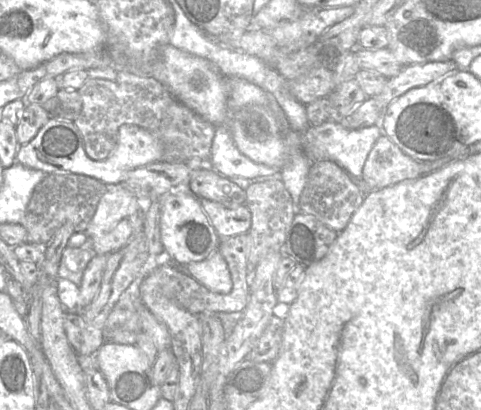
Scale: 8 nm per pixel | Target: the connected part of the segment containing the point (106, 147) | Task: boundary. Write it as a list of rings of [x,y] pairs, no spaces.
[[[174,98],[167,109],[166,129],[158,136],[136,125],[122,125],[118,131],[118,139],[107,134],[83,133],[73,120],[50,119],[28,143],[20,146],[16,163],[26,167],[49,173],[75,173],[93,177],[106,185],[120,184],[125,179],[125,174],[132,169],[155,162],[173,161],[185,162],[191,158],[209,160],[211,146],[217,126],[206,121],[194,111]]]

